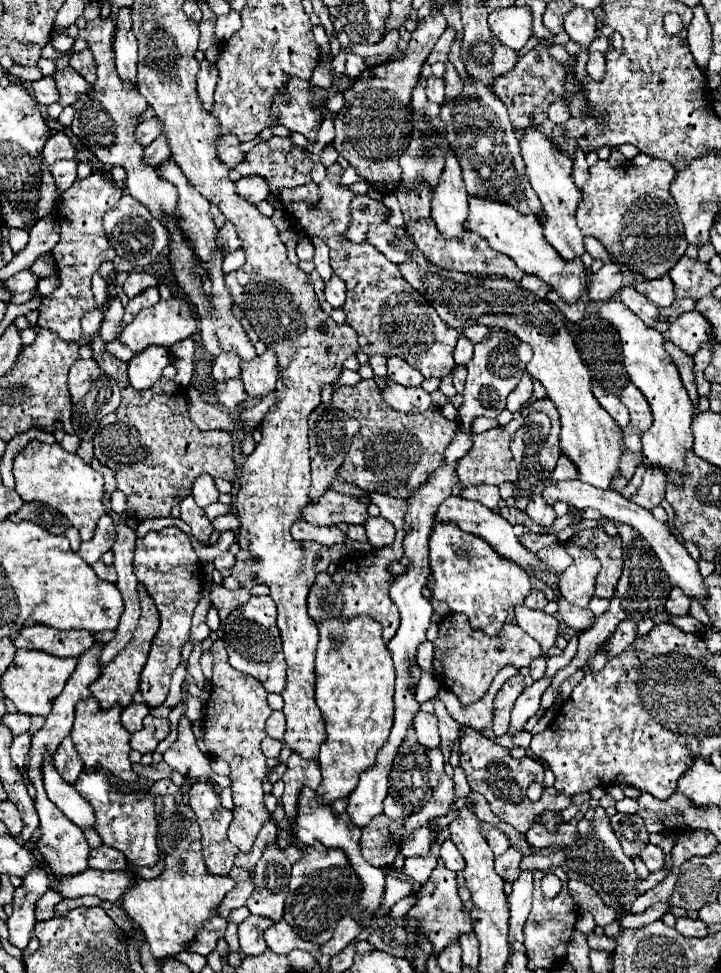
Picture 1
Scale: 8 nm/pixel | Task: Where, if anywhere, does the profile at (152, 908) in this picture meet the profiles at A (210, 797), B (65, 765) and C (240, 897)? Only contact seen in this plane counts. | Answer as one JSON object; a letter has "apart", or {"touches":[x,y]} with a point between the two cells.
{"A":{"touches":[201,844]},"B":"apart","C":{"touches":[223,897]}}

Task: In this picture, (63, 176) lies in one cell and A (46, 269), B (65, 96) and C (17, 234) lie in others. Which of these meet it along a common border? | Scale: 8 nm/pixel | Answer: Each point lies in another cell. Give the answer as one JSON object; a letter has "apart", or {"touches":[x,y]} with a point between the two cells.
{"A":"apart","B":"apart","C":"apart"}

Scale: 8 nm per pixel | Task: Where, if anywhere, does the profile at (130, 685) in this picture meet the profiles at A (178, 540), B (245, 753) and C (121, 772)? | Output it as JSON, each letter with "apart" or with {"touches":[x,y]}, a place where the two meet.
{"A":{"touches":[154,634]},"B":"apart","C":{"touches":[106,709]}}

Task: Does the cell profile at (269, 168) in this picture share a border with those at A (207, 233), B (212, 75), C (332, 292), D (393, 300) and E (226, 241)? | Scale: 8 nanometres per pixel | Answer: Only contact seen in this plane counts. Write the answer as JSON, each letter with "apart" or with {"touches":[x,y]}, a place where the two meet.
{"A":"apart","B":"apart","C":"apart","D":{"touches":[295,187]},"E":"apart"}

